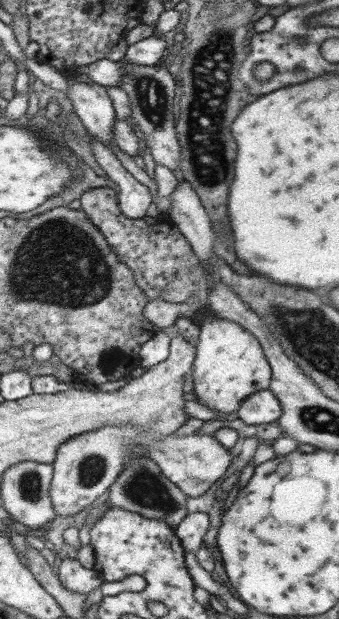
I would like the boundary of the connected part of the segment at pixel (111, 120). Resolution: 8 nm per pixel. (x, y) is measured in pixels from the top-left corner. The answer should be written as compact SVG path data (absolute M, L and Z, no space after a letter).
M78 76L65 77L68 82L68 97L75 107L75 113L82 120L81 125L85 125L91 135L99 138L109 148L109 141L117 146L114 124L119 118L107 87L79 82Z

